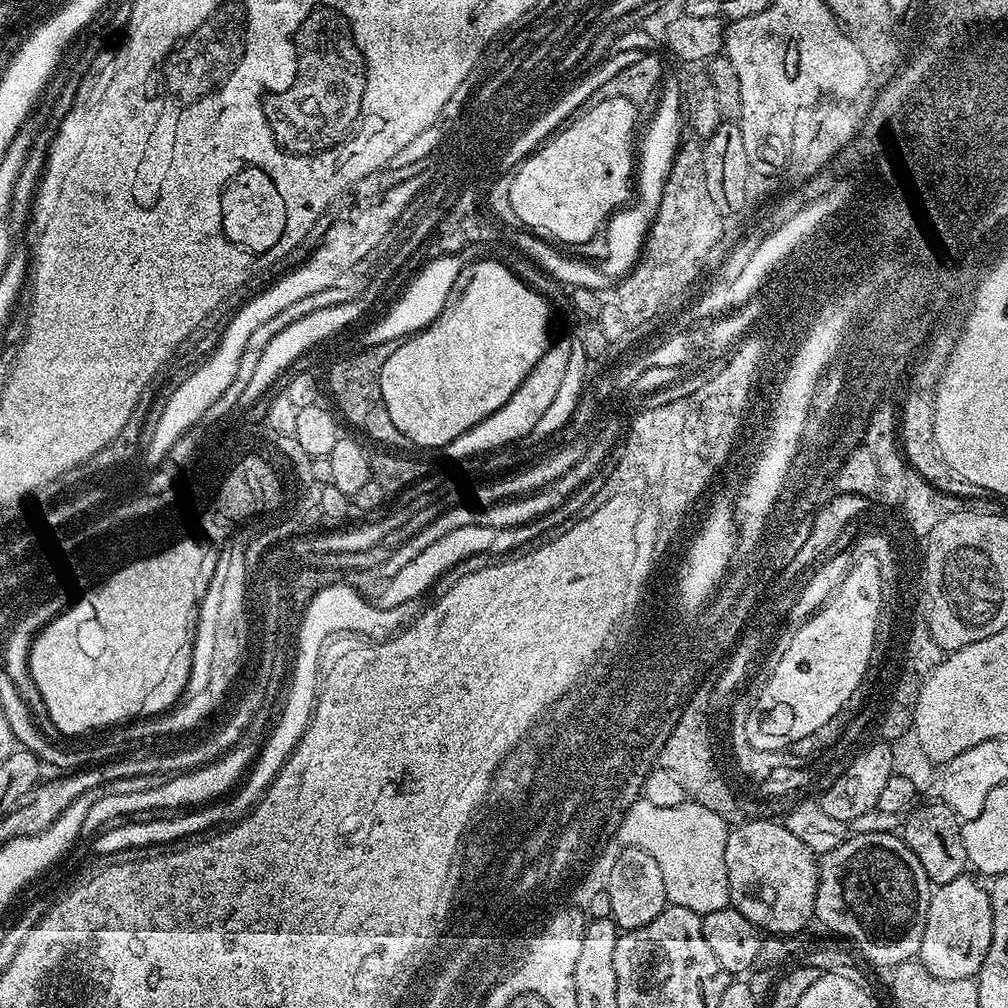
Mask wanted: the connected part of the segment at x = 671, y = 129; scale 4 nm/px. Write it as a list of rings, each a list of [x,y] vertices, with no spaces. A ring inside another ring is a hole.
[[[671,78],[665,79],[662,84],[662,91],[659,93],[655,104],[656,113],[653,114],[648,129],[645,132],[643,129],[642,139],[638,144],[638,195],[635,197],[635,200],[637,199],[636,205],[634,205],[634,200],[631,206],[619,209],[606,224],[608,261],[604,264],[604,272],[599,272],[598,269],[591,268],[588,264],[579,264],[576,260],[564,260],[560,263],[559,254],[552,249],[555,247],[539,235],[534,234],[531,240],[525,239],[521,234],[515,237],[514,241],[517,244],[528,247],[534,256],[539,257],[540,260],[544,261],[544,264],[548,265],[548,268],[552,269],[552,272],[565,277],[568,286],[603,290],[602,288],[606,287],[608,283],[611,285],[613,281],[623,277],[631,269],[640,255],[641,248],[644,247],[644,238],[652,226],[652,219],[655,218],[660,205],[662,190],[672,160],[676,156],[677,148],[682,143],[682,135],[680,136],[680,124],[682,128],[682,84],[676,80],[671,80]]]

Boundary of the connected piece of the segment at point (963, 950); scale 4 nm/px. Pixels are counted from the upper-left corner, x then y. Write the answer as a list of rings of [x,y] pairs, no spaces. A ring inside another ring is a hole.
[[[965,874],[954,878],[954,882],[939,885],[933,891],[928,903],[926,926],[922,934],[922,946],[918,953],[919,963],[923,964],[930,976],[939,980],[966,980],[975,977],[982,962],[986,958],[986,950],[990,950],[990,934],[992,933],[992,898],[987,887],[975,884]]]

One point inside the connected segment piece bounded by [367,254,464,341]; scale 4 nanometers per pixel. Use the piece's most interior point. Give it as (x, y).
(426, 294)

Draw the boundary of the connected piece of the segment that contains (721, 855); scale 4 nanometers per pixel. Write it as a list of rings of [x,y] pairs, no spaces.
[[[685,802],[676,806],[660,806],[660,816],[658,816],[658,822],[656,822],[656,836],[652,836],[652,849],[654,854],[658,854],[658,867],[662,870],[662,879],[665,883],[665,894],[667,896],[668,904],[681,904],[686,906],[690,910],[699,912],[701,914],[706,912],[713,912],[714,910],[722,910],[729,907],[730,901],[728,899],[728,879],[726,878],[726,842],[728,841],[728,833],[730,831],[729,825],[726,824],[725,817],[714,810],[708,810],[706,806],[698,805],[693,802]]]

